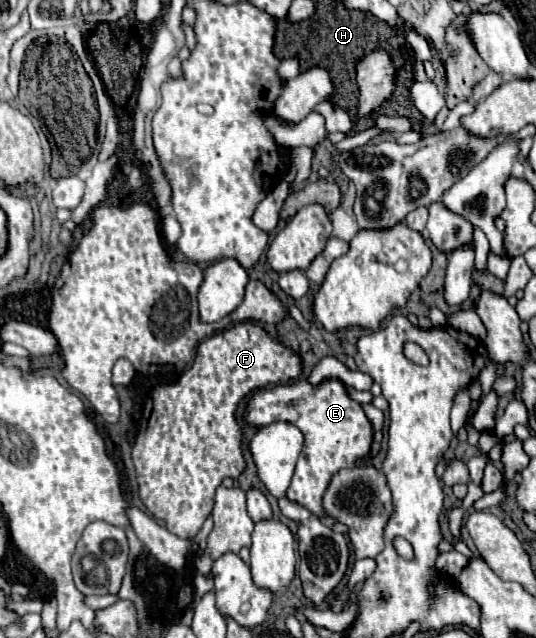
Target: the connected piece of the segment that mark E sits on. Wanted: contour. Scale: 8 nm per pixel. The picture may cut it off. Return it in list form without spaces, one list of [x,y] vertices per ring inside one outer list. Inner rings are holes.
[[[338,378],[324,380],[318,386],[312,386],[308,380],[298,380],[292,384],[258,390],[248,398],[242,418],[252,428],[272,422],[290,422],[302,430],[304,448],[298,456],[292,484],[286,496],[288,500],[304,506],[318,518],[328,516],[322,506],[322,498],[332,476],[342,468],[354,468],[358,460],[366,458],[370,454],[374,438],[372,424],[366,418],[362,406],[348,396],[346,386]]]

